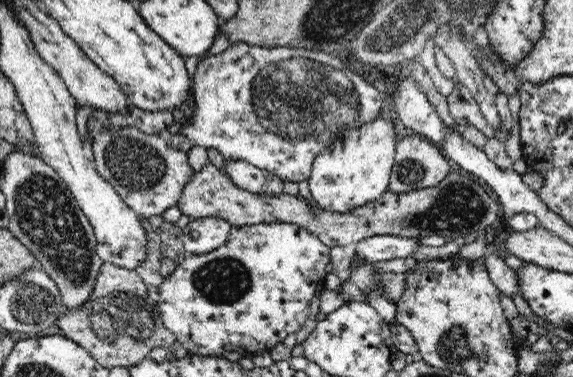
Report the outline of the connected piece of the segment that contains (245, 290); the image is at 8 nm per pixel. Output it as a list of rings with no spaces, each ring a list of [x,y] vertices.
[[[261,222],[259,224],[247,224],[241,227],[231,227],[229,238],[225,244],[213,252],[203,253],[202,255],[188,254],[180,263],[178,263],[175,271],[165,277],[159,286],[156,296],[156,306],[160,311],[160,316],[164,325],[176,336],[181,342],[187,354],[196,354],[203,356],[222,356],[224,352],[237,352],[244,357],[252,357],[259,351],[265,350],[269,352],[273,346],[281,344],[291,332],[297,332],[307,316],[309,316],[309,300],[315,296],[315,292],[324,290],[325,275],[327,274],[327,262],[329,262],[330,248],[298,224],[292,222]]]

